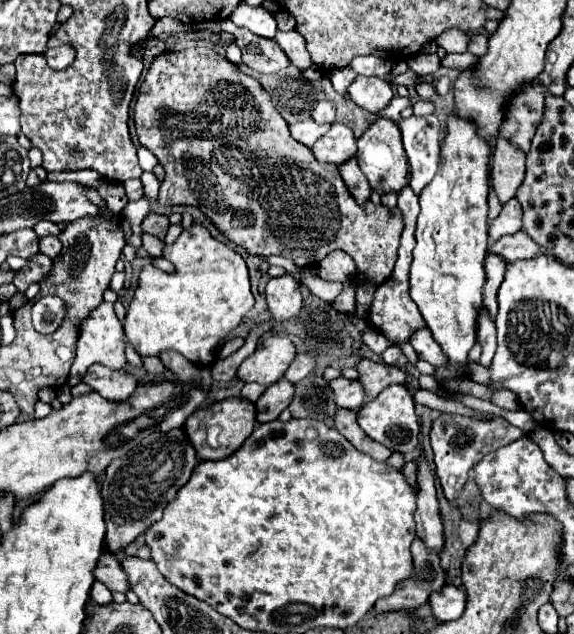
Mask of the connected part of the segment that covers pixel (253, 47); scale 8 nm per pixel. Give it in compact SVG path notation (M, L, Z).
M228 19L220 21L220 27L224 31L232 31L236 45L242 51L244 65L248 65L250 69L254 69L258 73L278 73L290 65L286 53L282 53L282 49L278 49L278 43L274 39L258 37L258 35L250 33L248 29L232 25Z

